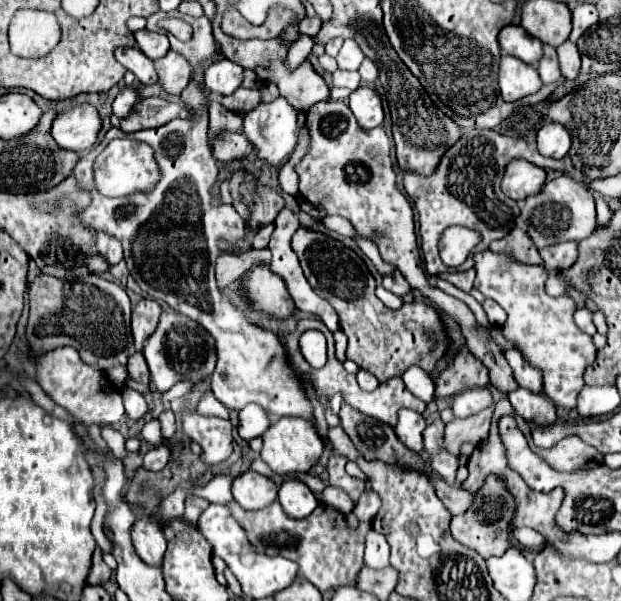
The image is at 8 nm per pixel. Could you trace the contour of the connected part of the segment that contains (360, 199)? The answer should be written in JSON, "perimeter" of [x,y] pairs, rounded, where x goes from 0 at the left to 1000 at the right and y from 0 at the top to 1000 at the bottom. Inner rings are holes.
{"perimeter":[[[528,166],[506,173],[493,190],[496,210],[499,210],[499,230],[502,243],[499,253],[490,260],[490,266],[477,276],[477,286],[483,293],[483,326],[496,333],[506,343],[515,343],[525,349],[528,359],[544,356],[567,369],[570,383],[583,396],[596,396],[612,413],[612,426],[618,436],[638,443],[647,459],[657,466],[657,473],[670,483],[676,483],[683,493],[689,493],[705,512],[712,512],[718,522],[725,522],[744,546],[750,559],[754,582],[783,602],[789,612],[789,632],[799,636],[795,642],[808,652],[824,652],[831,642],[812,642],[812,582],[789,562],[789,549],[773,542],[763,532],[760,516],[734,499],[731,493],[715,489],[705,479],[689,476],[670,386],[667,386],[667,353],[654,326],[638,313],[638,290],[628,266],[628,236],[618,220],[618,213],[602,216],[583,216],[551,166]]]}

